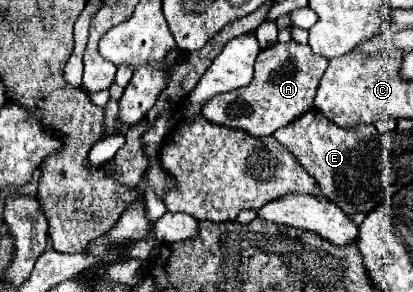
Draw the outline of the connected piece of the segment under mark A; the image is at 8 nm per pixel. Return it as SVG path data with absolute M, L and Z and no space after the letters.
M293 40L289 44L279 42L259 52L255 58L255 74L249 86L209 98L201 106L201 114L219 126L239 128L257 138L271 136L275 130L291 124L313 108L315 92L321 76L327 70L327 64L329 62L311 52L307 44L297 44Z

